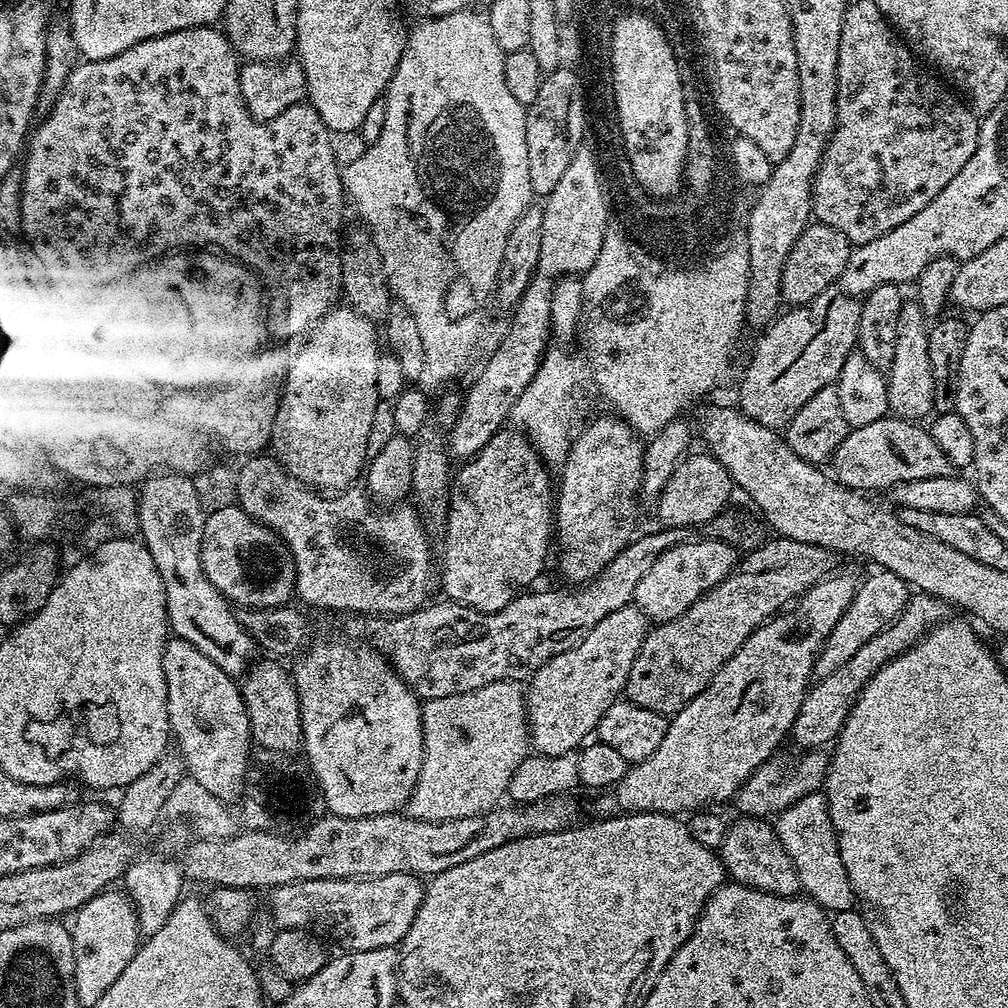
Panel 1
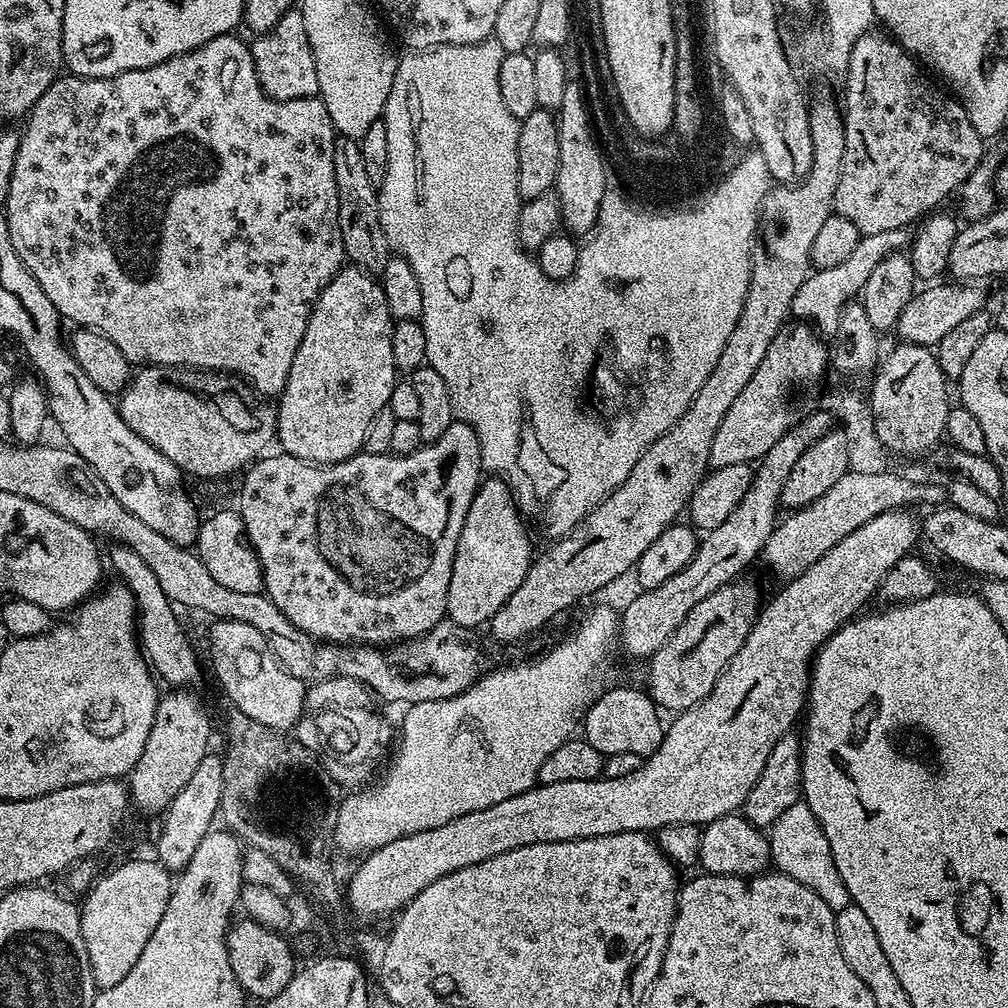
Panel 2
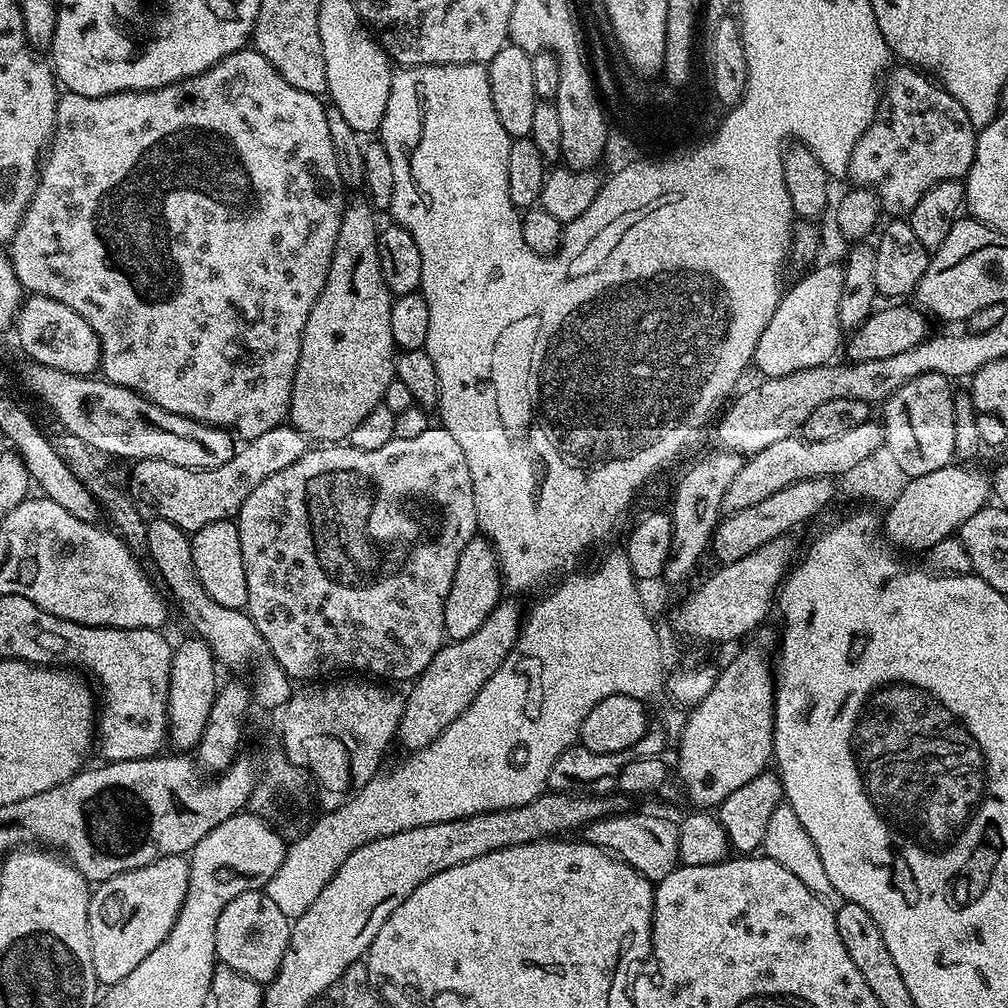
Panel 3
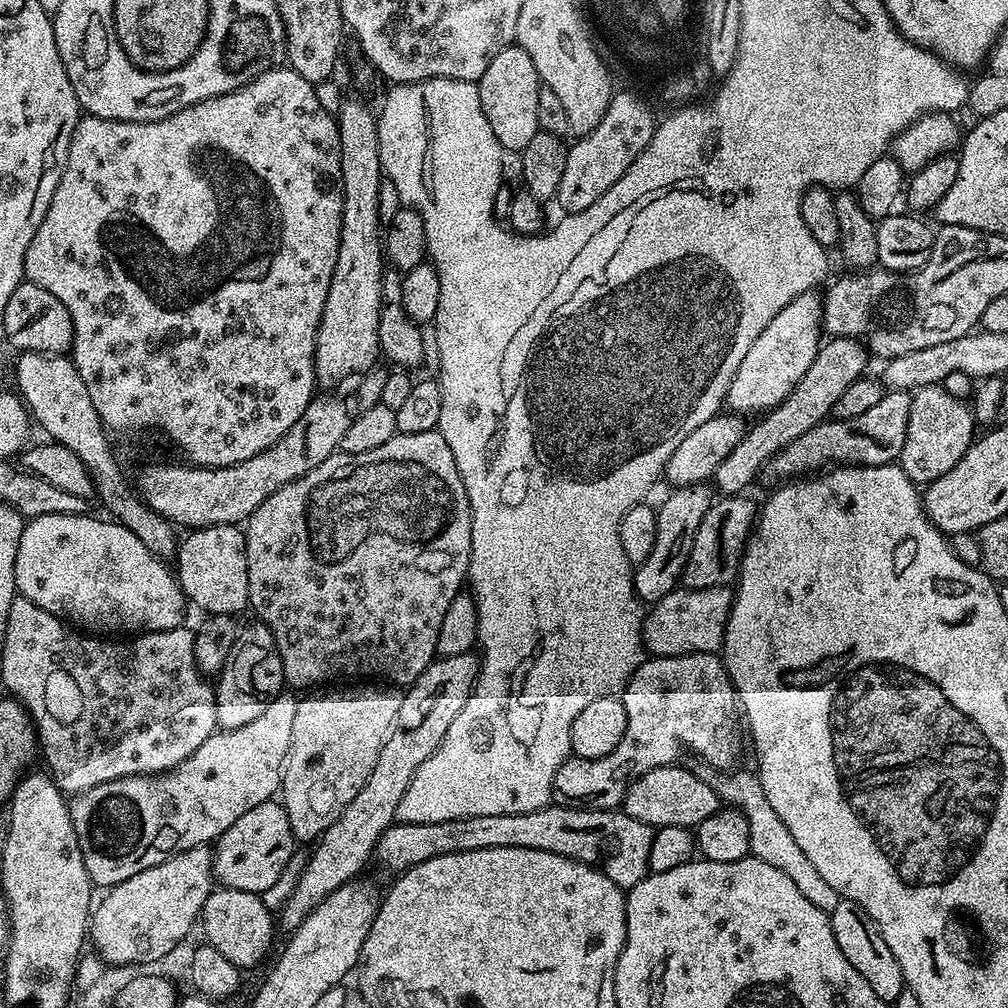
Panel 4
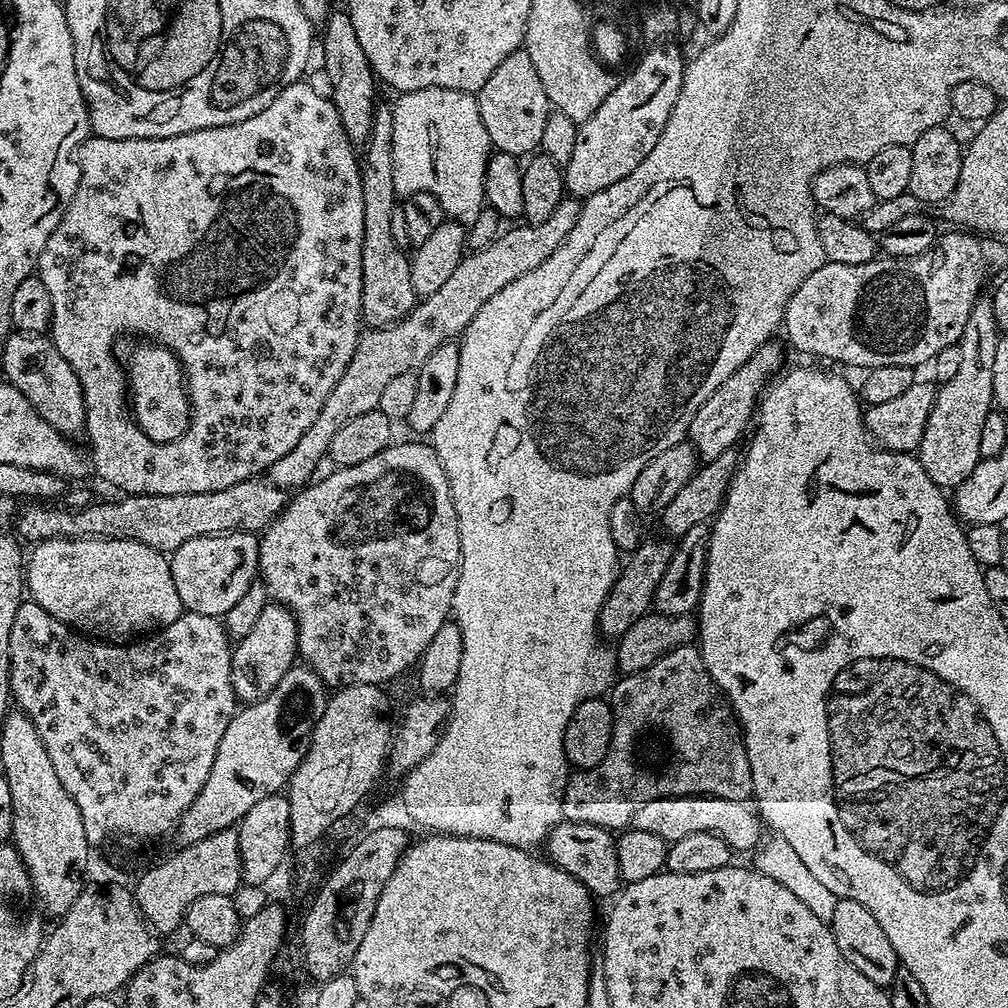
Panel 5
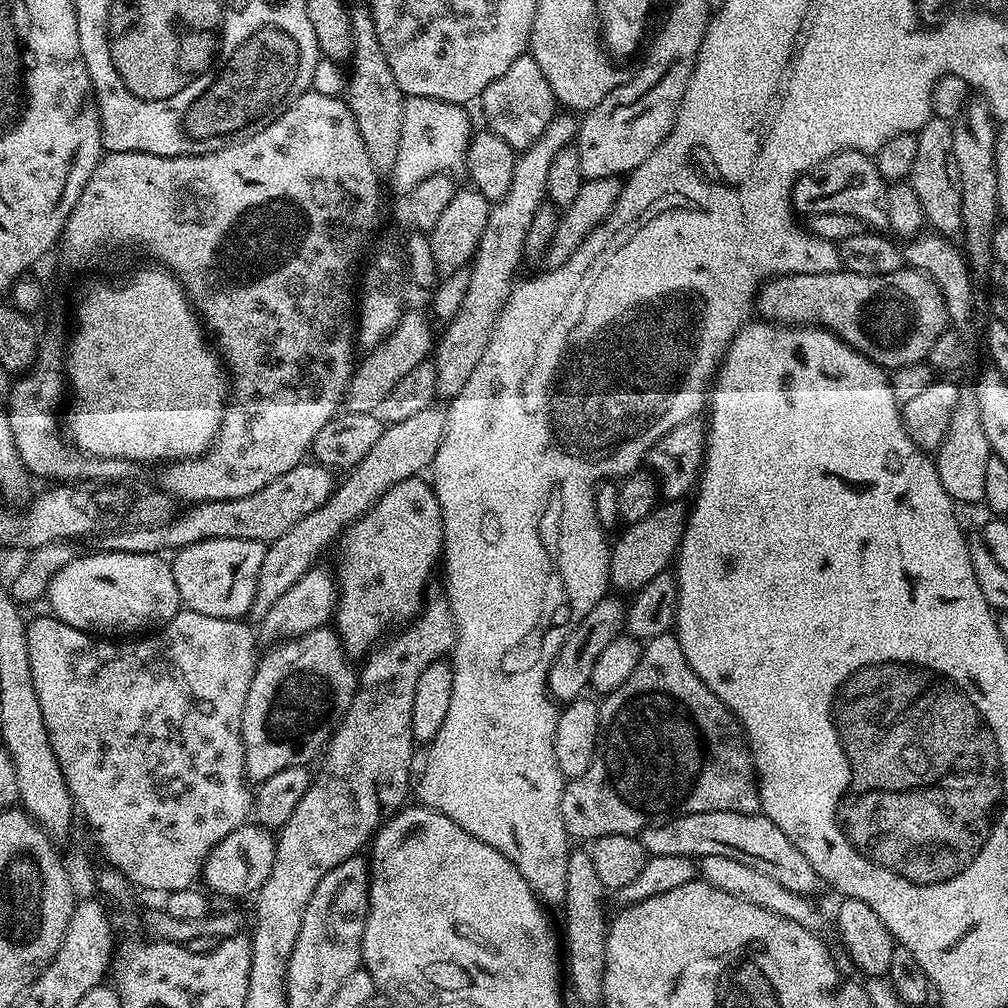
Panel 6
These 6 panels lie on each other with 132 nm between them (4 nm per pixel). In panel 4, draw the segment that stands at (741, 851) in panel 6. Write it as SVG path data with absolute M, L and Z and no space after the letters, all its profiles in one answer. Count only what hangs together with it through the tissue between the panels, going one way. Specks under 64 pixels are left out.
M675 763L650 770L650 774L642 774L633 780L624 795L622 810L630 814L630 818L638 818L638 822L646 822L654 830L666 826L695 829L721 807L721 800L714 790L710 790L710 786L706 786L706 782L702 782L702 778L694 778L688 767Z

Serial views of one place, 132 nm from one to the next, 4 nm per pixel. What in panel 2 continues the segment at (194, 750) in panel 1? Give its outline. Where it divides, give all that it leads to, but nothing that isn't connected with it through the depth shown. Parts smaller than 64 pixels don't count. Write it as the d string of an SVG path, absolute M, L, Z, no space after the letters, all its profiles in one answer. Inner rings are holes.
M112 544L106 552L106 560L112 563L112 568L117 572L117 577L122 578L123 583L128 585L133 598L136 599L138 613L138 639L142 645L142 651L150 665L151 671L161 681L168 683L167 687L172 690L184 690L188 684L196 684L200 680L200 660L176 617L177 609L172 601L166 598L162 591L162 585L158 582L158 574L142 562L134 550L125 544ZM176 611L176 612L175 612ZM164 679L164 680L163 680Z

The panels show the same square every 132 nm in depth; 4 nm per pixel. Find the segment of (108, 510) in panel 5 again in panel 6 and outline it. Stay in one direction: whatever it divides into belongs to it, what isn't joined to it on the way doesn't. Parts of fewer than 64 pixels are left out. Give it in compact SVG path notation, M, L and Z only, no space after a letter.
M305 462L294 466L294 470L286 470L282 478L274 478L270 486L262 486L254 494L246 494L246 498L234 498L226 502L206 502L185 507L173 516L168 524L160 524L156 528L125 528L123 532L107 532L99 537L98 548L101 552L133 552L142 554L167 553L167 548L179 550L197 544L199 540L214 538L242 538L243 540L259 540L271 542L282 538L294 522L302 522L306 514L318 510L332 497L334 491L333 473L323 464Z

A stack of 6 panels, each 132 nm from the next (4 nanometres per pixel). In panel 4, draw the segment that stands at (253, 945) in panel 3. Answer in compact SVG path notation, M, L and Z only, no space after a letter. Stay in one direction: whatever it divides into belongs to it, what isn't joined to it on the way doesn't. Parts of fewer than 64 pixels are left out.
M217 887L204 903L202 919L206 928L207 944L214 946L241 970L252 968L268 952L272 944L273 909L264 905L263 895L237 888Z

